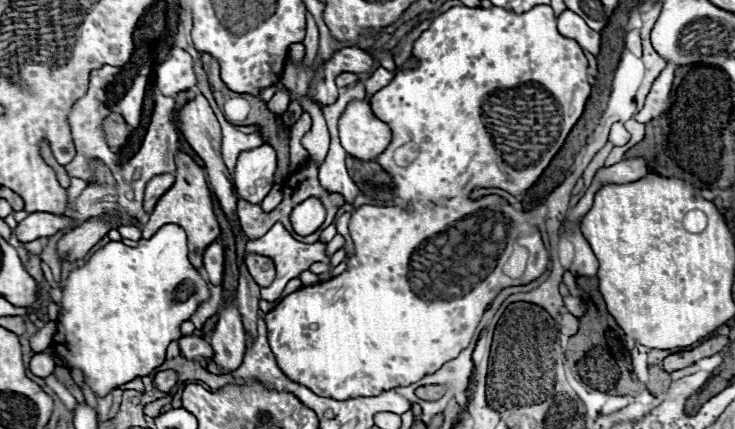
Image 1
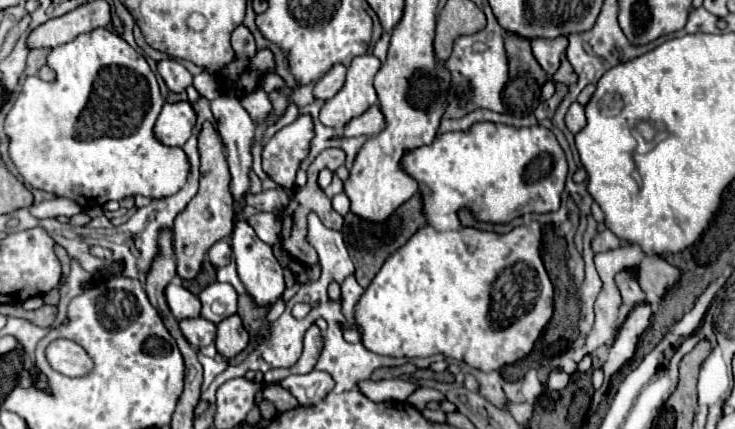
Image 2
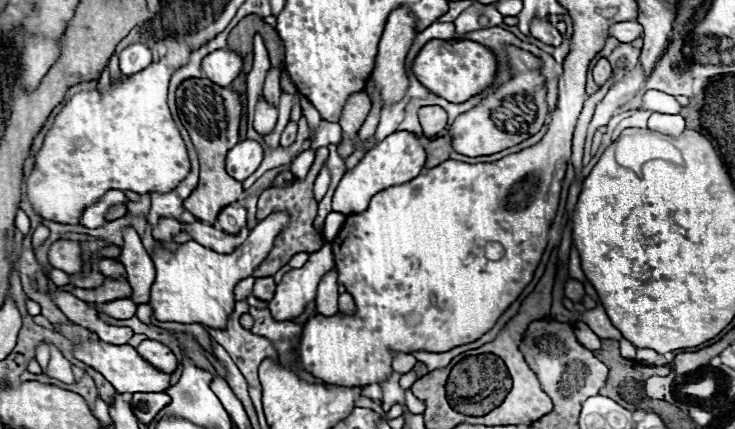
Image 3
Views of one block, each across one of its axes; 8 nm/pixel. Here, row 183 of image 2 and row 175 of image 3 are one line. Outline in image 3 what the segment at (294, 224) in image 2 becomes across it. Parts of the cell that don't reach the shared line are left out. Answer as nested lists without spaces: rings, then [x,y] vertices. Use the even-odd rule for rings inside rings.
[[[318,148],[318,150],[316,150],[314,164],[312,164],[312,168],[310,168],[310,172],[308,172],[308,176],[306,176],[304,182],[294,182],[294,184],[288,186],[288,188],[270,188],[270,190],[264,190],[264,192],[260,194],[256,218],[262,220],[264,216],[268,216],[268,214],[272,214],[272,212],[276,212],[276,210],[286,210],[286,212],[290,212],[290,224],[278,234],[278,238],[276,238],[276,242],[274,242],[274,248],[270,250],[268,258],[252,272],[252,276],[256,276],[256,278],[260,278],[260,276],[274,276],[284,264],[290,262],[290,258],[292,258],[296,252],[308,252],[308,254],[310,254],[310,252],[316,252],[316,250],[322,248],[324,242],[322,242],[320,234],[314,230],[314,226],[312,226],[312,222],[314,222],[314,218],[316,218],[316,210],[318,210],[318,202],[314,200],[312,186],[314,186],[314,180],[316,180],[316,176],[318,176],[322,164],[326,162],[326,158],[328,158],[328,148]]]

